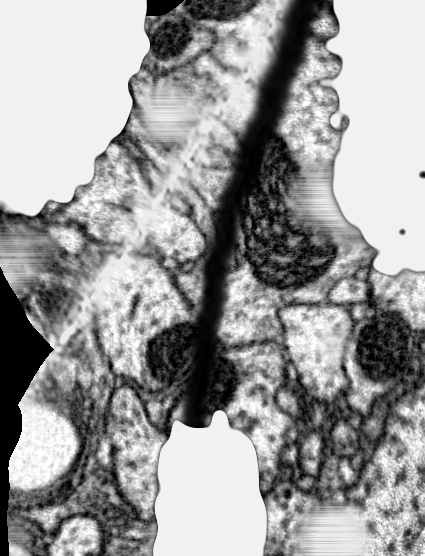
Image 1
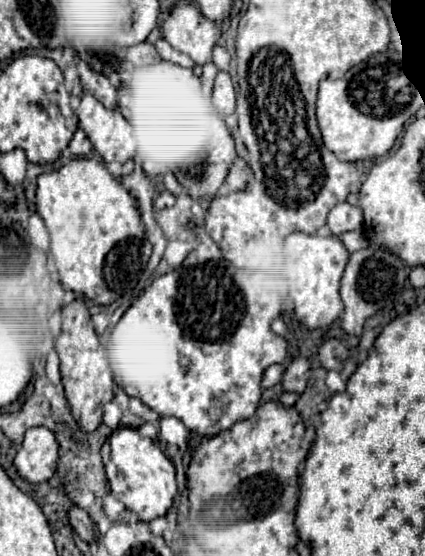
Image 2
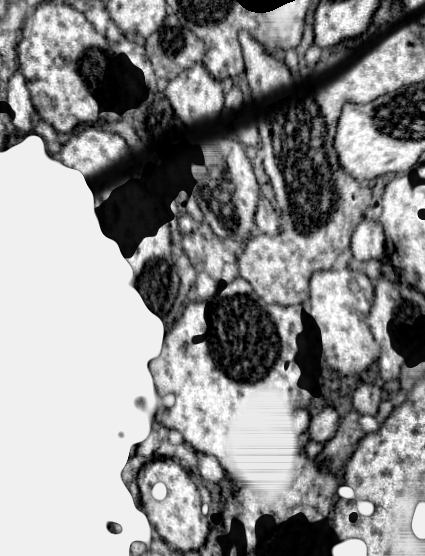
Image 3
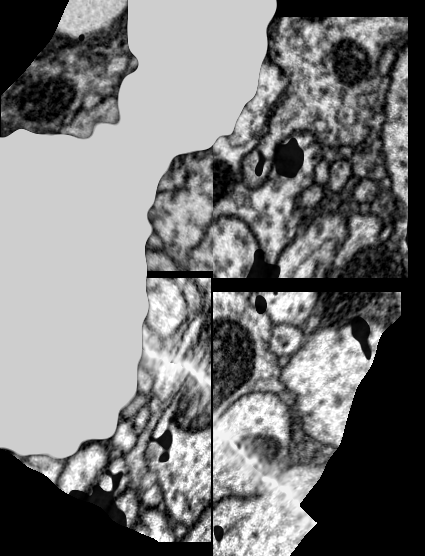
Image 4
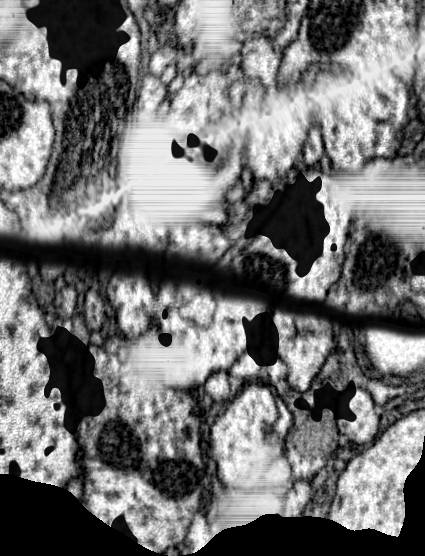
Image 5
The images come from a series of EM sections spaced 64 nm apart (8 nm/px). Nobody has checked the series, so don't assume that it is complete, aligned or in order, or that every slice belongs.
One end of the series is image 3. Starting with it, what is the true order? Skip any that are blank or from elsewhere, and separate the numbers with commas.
3, 2, 1, 5, 4

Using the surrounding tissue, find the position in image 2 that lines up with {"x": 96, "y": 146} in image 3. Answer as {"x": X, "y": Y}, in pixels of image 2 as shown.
{"x": 29, "y": 69}

